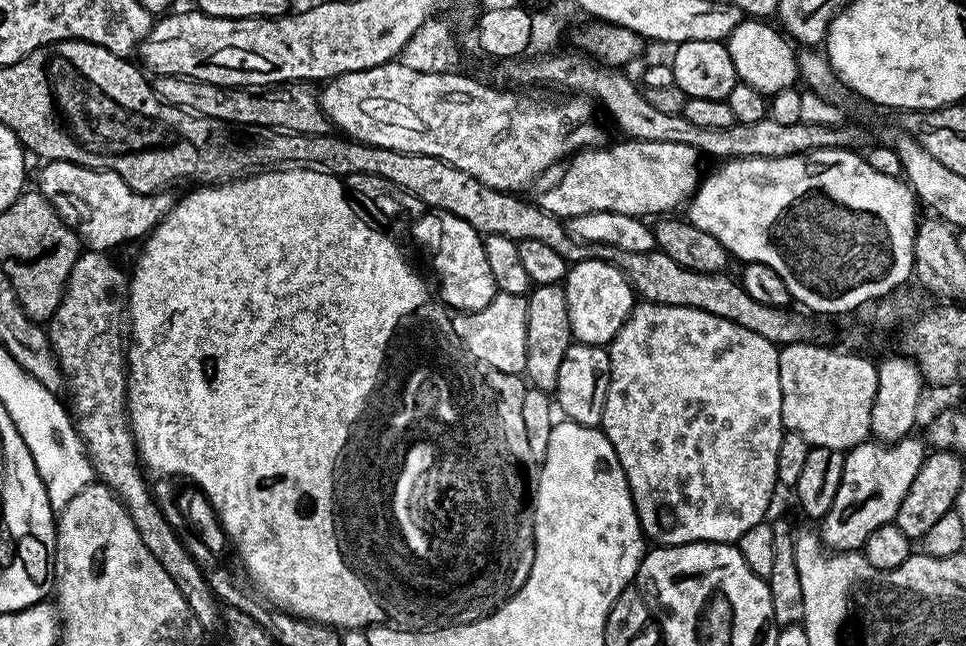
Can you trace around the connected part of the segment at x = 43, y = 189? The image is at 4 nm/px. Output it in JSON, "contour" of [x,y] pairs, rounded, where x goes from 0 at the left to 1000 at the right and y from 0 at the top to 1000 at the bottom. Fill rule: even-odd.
{"contour":[[[63,248],[49,249],[45,259],[39,296],[82,362],[84,379],[97,390],[112,390],[136,372],[148,373],[166,348],[168,337],[176,331],[184,308],[183,299],[178,294],[154,299],[139,294],[130,288],[122,269],[109,260],[90,260]]]}

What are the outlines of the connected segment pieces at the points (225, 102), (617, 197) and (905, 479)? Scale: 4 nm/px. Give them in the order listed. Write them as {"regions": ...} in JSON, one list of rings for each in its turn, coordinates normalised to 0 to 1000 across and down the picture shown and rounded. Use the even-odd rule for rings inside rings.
{"regions":[[[[161,118],[157,138],[171,161],[179,161],[204,180],[222,183],[232,192],[259,198],[289,198],[295,204],[312,204],[318,211],[337,211],[342,204],[340,178],[333,170],[328,138],[319,127],[272,130],[239,136],[217,127],[199,124],[196,118]]],[[[653,214],[643,215],[643,223],[634,223],[630,229],[625,229],[626,226],[614,226],[604,238],[597,240],[596,248],[584,268],[580,272],[580,280],[577,285],[571,285],[563,299],[557,305],[557,314],[561,325],[565,325],[571,334],[580,336],[581,342],[587,344],[595,337],[596,334],[601,334],[602,331],[615,331],[616,328],[635,328],[636,331],[652,331],[653,334],[660,334],[664,337],[674,337],[682,336],[684,331],[695,330],[696,322],[700,322],[705,316],[705,319],[711,317],[715,311],[723,286],[727,279],[727,266],[720,262],[720,246],[723,246],[723,237],[718,226],[706,226],[706,220],[669,220],[668,217],[655,217]]],[[[945,672],[924,687],[912,687],[900,678],[877,695],[863,783],[859,783],[847,817],[854,848],[867,854],[893,850],[896,833],[901,833],[909,814],[927,807],[930,783],[934,783],[934,771],[938,771],[938,759],[942,759],[942,746],[946,746],[959,704],[958,683],[953,676],[952,683],[950,675]]]]}

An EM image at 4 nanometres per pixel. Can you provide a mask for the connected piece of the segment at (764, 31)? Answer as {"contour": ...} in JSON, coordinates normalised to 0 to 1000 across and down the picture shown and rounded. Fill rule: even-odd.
{"contour":[[[787,28],[767,29],[766,39],[754,54],[752,67],[763,119],[781,133],[781,139],[802,146],[825,128],[828,101],[821,63],[806,42],[798,43],[795,37],[798,36]]]}

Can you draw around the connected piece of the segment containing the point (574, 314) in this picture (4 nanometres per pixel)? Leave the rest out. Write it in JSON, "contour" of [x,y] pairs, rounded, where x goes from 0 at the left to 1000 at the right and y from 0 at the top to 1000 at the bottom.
{"contour":[[[597,402],[582,435],[586,455],[586,480],[590,480],[593,528],[628,536],[644,511],[656,475],[656,447],[645,421],[633,402]]]}

